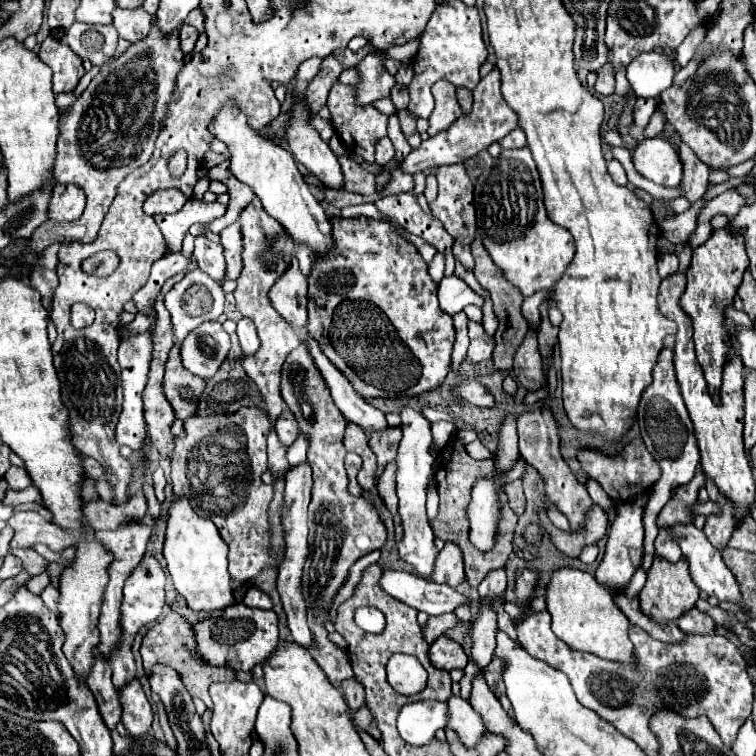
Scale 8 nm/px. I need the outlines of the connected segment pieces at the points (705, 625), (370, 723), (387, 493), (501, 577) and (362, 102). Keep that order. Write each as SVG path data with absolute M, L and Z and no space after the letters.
M692 608L676 622L686 634L698 634L698 636L714 636L714 622L708 614L702 614L698 608Z
M366 706L358 708L358 712L352 712L352 720L354 720L354 724L356 724L358 728L366 730L370 736L374 736L376 740L380 740L380 732L378 732L378 728L376 728L376 724L374 724L374 716L368 712Z
M396 460L390 462L390 464L386 464L384 472L378 480L378 491L383 501L386 502L386 508L390 510L390 514L393 516L395 541L398 544L403 539L404 531L398 513L398 497L395 481L396 468Z
M504 568L488 572L486 578L482 580L482 584L478 586L480 596L486 600L490 600L492 596L502 596L504 590L506 590L506 570Z
M368 54L354 68L358 72L358 82L352 88L358 106L366 106L372 104L374 100L388 96L388 92L396 84L396 78L384 70L382 60L376 54Z

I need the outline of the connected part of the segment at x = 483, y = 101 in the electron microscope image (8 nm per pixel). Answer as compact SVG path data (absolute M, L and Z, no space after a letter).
M494 68L488 76L480 80L480 84L474 88L474 104L470 114L460 116L450 124L450 128L438 132L436 136L428 138L426 142L420 144L418 150L412 150L406 160L398 162L398 166L392 166L390 170L400 170L406 174L416 174L416 172L426 172L434 170L438 166L448 166L448 164L458 164L464 162L472 156L476 156L480 150L488 148L492 142L502 140L508 132L512 132L518 126L518 116L516 112L502 100L500 94L500 74Z

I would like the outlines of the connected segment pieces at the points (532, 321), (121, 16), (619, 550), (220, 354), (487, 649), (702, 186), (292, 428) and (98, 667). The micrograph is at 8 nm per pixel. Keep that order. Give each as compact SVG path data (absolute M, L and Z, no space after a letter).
M544 290L544 292L536 292L532 294L530 298L524 300L522 304L522 316L526 318L528 326L530 328L540 328L540 304L544 302L544 298L550 294L550 290Z
M116 8L112 12L112 24L118 30L120 38L128 42L138 42L148 34L152 26L152 16L144 8L134 8L134 10Z
M640 496L634 502L626 502L626 504L618 504L618 516L610 528L610 536L606 542L606 550L604 556L600 560L600 566L596 570L596 580L606 586L610 592L616 592L620 588L626 588L634 576L634 572L640 568L642 564L642 556L644 556L644 526L642 526L642 510L646 504L646 496Z
M204 322L190 332L180 348L186 370L200 378L216 374L230 350L230 336L218 322Z
M484 606L478 618L472 624L472 660L480 664L480 670L492 660L494 652L494 630L496 630L496 614Z
M680 144L680 160L684 164L684 176L682 176L682 184L680 184L680 190L682 190L682 196L688 200L688 202L696 202L704 196L706 188L708 188L708 166L704 162L700 162L694 152L686 146L686 144Z
M284 408L282 414L278 416L278 422L276 422L276 434L278 434L278 438L282 440L284 446L290 446L298 438L298 432L300 430L298 430L298 424L296 424L292 412L288 408Z
M98 654L94 658L94 664L90 668L90 674L86 678L88 688L92 690L96 702L98 702L98 710L100 716L104 720L104 724L114 730L116 724L120 722L120 714L122 714L122 706L118 702L118 694L116 688L112 684L112 672L110 672L110 662L102 660Z

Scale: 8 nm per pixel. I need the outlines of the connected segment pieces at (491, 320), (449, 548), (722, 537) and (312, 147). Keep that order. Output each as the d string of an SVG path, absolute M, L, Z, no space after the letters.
M486 298L484 306L482 306L482 312L484 312L482 326L484 326L484 330L486 330L488 336L494 336L494 332L496 332L496 328L498 328L498 320L496 320L496 316L494 316L494 312L492 312L492 300L490 300L490 298Z
M446 544L438 560L434 562L434 572L432 572L432 582L438 584L448 584L456 588L464 580L464 562L462 562L462 552L456 544Z
M712 480L706 482L706 490L708 490L710 500L714 500L714 502L720 504L722 512L720 512L720 516L708 516L706 526L704 526L704 534L708 536L708 540L718 550L722 550L722 548L726 548L726 542L728 542L728 538L730 538L730 534L734 530L734 524L736 524L736 520L734 520L734 508L730 508L730 504L726 504L726 496L722 496L722 492L718 492L714 488Z
M302 96L296 98L292 104L288 144L296 162L300 162L310 174L314 174L326 188L344 190L338 158L330 152L330 146L310 126L310 112L304 106Z

